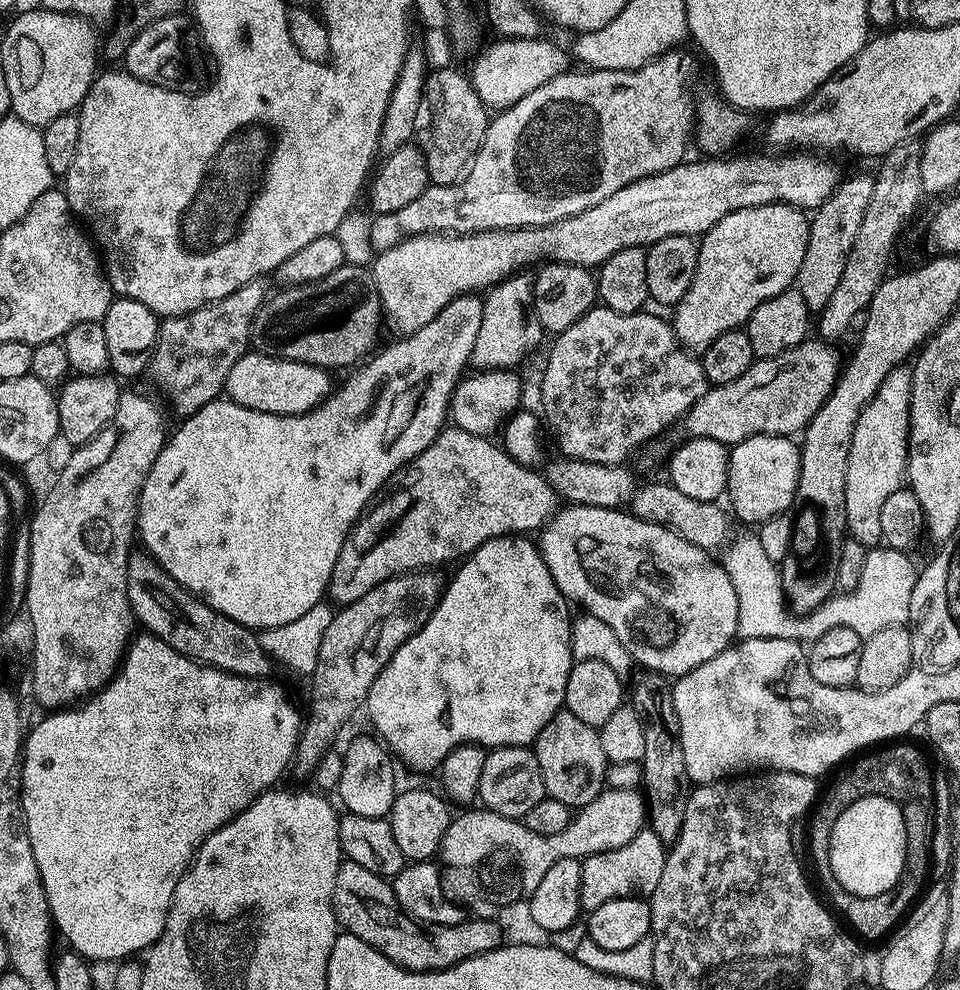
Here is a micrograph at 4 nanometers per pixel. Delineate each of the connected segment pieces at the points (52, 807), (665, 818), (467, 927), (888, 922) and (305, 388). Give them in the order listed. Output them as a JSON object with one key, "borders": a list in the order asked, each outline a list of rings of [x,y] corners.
{"borders":[[[[136,634],[116,675],[106,687],[93,692],[79,706],[49,711],[33,728],[31,725],[27,729],[22,745],[22,763],[18,768],[18,791],[38,870],[43,874],[76,872],[76,936],[80,940],[108,940],[108,956],[112,962],[127,960],[151,948],[166,926],[174,890],[188,871],[188,865],[195,860],[202,842],[214,834],[214,830],[249,808],[262,793],[269,791],[287,768],[289,771],[296,755],[296,743],[300,740],[302,716],[296,713],[287,694],[272,682],[268,678],[251,680],[248,676],[200,664],[178,654],[174,646],[166,646],[166,642],[154,635]]],[[[647,670],[639,674],[641,676],[630,684],[630,707],[638,714],[638,722],[642,722],[642,734],[646,737],[646,747],[640,759],[640,765],[644,768],[642,788],[646,793],[646,820],[652,832],[660,836],[660,841],[665,846],[671,846],[678,834],[685,831],[682,818],[690,815],[690,781],[686,774],[686,754],[682,754],[677,733],[670,724],[668,729],[668,724],[660,713],[660,707],[663,704],[665,707],[670,700],[670,688],[665,677]]],[[[345,859],[338,870],[332,906],[336,909],[336,918],[343,931],[362,938],[362,942],[386,954],[386,958],[393,960],[399,968],[415,972],[449,968],[466,958],[499,948],[502,943],[500,928],[492,918],[465,918],[461,924],[454,926],[421,924],[390,902],[385,877],[365,870],[350,859]]],[[[912,840],[912,856],[906,856],[904,859],[904,863],[908,866],[908,876],[900,876],[900,880],[896,884],[900,887],[900,896],[888,896],[888,908],[876,908],[876,904],[868,904],[868,896],[850,894],[850,890],[846,890],[838,882],[838,878],[834,878],[834,870],[830,866],[830,856],[824,856],[824,844],[813,846],[810,849],[810,855],[812,855],[812,864],[816,867],[816,872],[820,875],[825,890],[828,891],[829,897],[827,896],[827,899],[830,904],[830,899],[832,899],[833,905],[831,904],[831,907],[841,917],[844,915],[848,919],[849,925],[847,924],[847,927],[857,937],[865,936],[868,940],[876,940],[879,936],[884,935],[884,937],[887,937],[908,916],[913,909],[913,905],[920,900],[922,893],[925,891],[926,881],[924,882],[924,879],[930,876],[930,870],[924,867],[924,840]]],[[[250,350],[238,362],[234,362],[230,374],[226,374],[224,392],[227,399],[238,406],[279,416],[301,416],[323,404],[334,391],[334,383],[327,371],[302,362],[294,362],[277,356],[267,356]]]]}

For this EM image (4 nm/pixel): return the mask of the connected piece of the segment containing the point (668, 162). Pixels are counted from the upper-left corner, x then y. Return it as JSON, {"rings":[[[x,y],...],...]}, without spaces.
{"rings":[[[673,50],[670,52],[663,52],[657,60],[651,60],[650,63],[642,65],[641,68],[635,68],[633,72],[615,72],[614,70],[602,70],[601,72],[595,70],[569,70],[561,74],[561,76],[554,77],[550,82],[546,82],[542,86],[538,86],[538,90],[530,90],[530,94],[526,94],[526,98],[522,98],[518,102],[514,102],[510,108],[497,111],[495,115],[489,119],[488,128],[484,132],[484,137],[480,143],[480,149],[476,155],[472,157],[465,173],[454,184],[434,184],[429,183],[426,190],[422,190],[422,194],[418,194],[418,198],[414,198],[414,202],[410,202],[407,206],[402,206],[402,210],[394,210],[390,214],[382,214],[373,219],[373,224],[368,228],[368,240],[376,247],[377,253],[382,253],[386,249],[394,246],[398,242],[408,239],[409,236],[426,236],[429,234],[455,234],[457,236],[469,236],[471,232],[493,232],[494,230],[506,230],[507,228],[537,228],[538,226],[546,226],[547,224],[556,224],[560,220],[570,218],[574,214],[582,214],[582,210],[590,210],[590,206],[598,206],[598,202],[603,202],[605,198],[610,198],[610,194],[614,194],[617,190],[622,190],[622,186],[630,186],[630,182],[638,182],[647,176],[653,176],[659,172],[670,170],[675,164],[681,163],[685,159],[684,151],[687,150],[688,144],[690,148],[690,137],[694,132],[694,100],[692,104],[692,71],[696,68],[696,60],[688,52],[680,52],[684,50]]]}

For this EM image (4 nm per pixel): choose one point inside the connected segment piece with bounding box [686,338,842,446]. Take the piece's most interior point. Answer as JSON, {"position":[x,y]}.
{"position":[779,395]}

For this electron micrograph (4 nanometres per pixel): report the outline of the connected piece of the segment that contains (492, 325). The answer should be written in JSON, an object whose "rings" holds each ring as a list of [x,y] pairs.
{"rings":[[[513,274],[507,276],[501,284],[487,289],[483,297],[482,326],[478,329],[478,338],[474,342],[474,350],[470,361],[476,370],[512,370],[516,363],[546,336],[544,327],[538,322],[536,313],[532,311],[531,275]]]}

